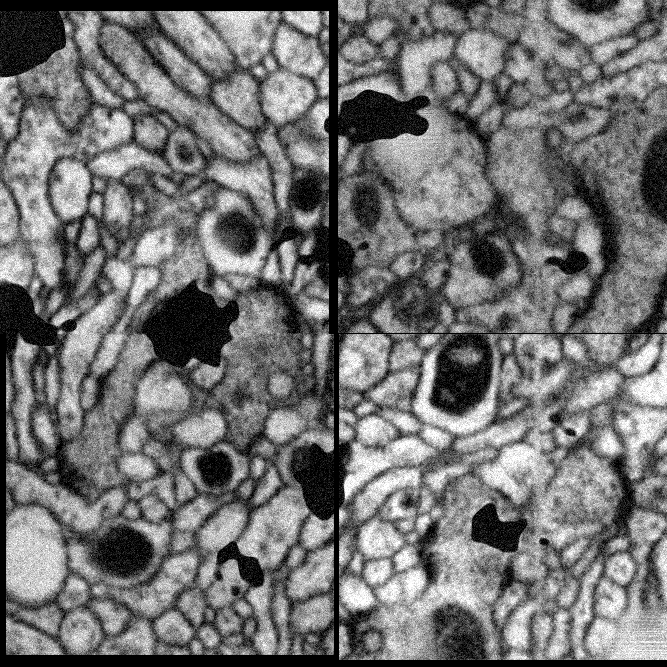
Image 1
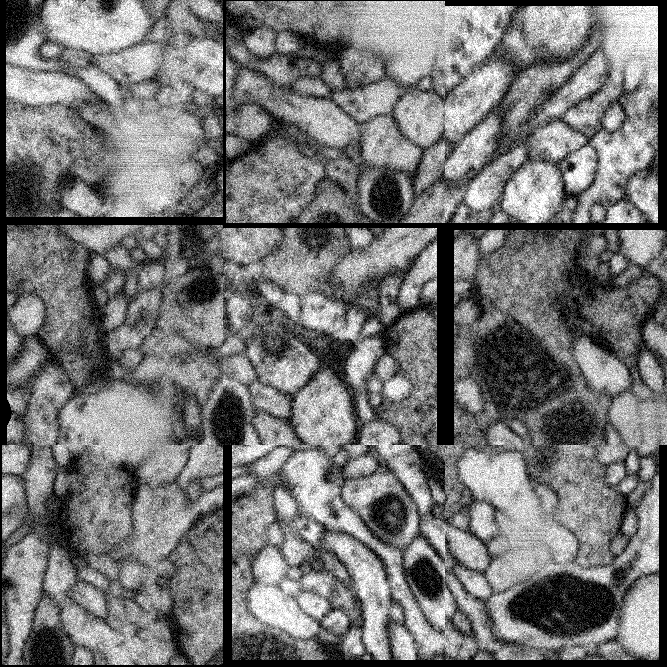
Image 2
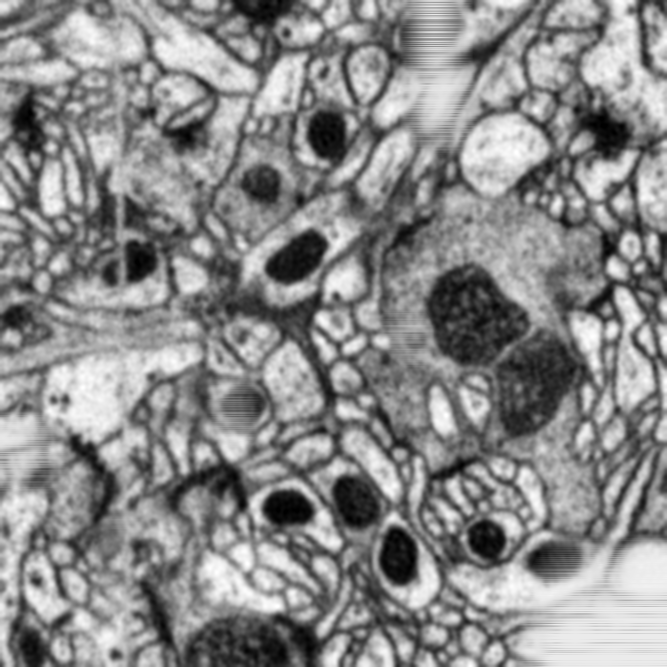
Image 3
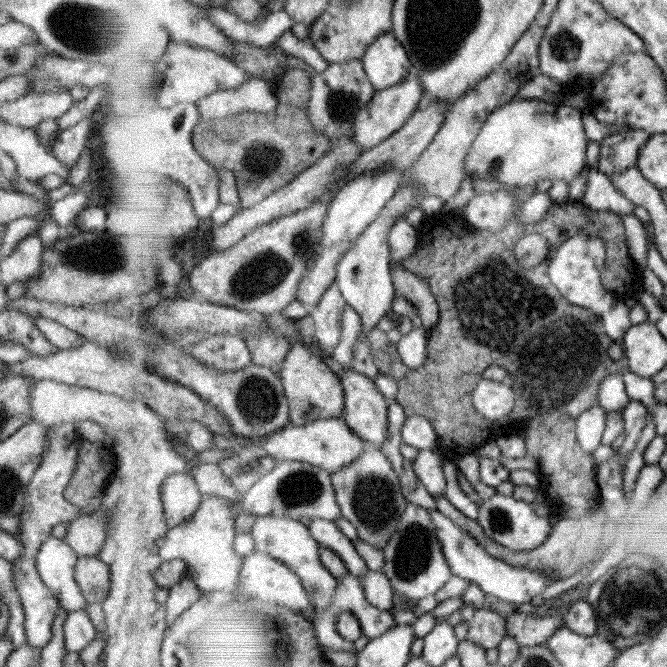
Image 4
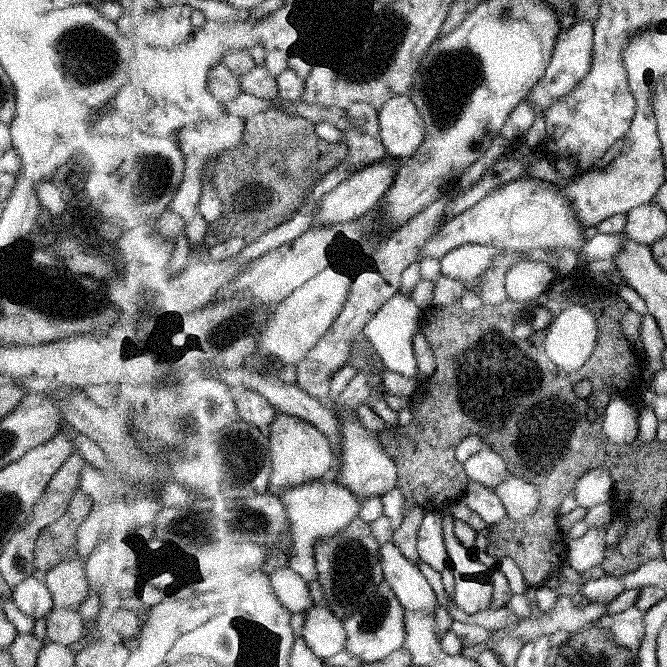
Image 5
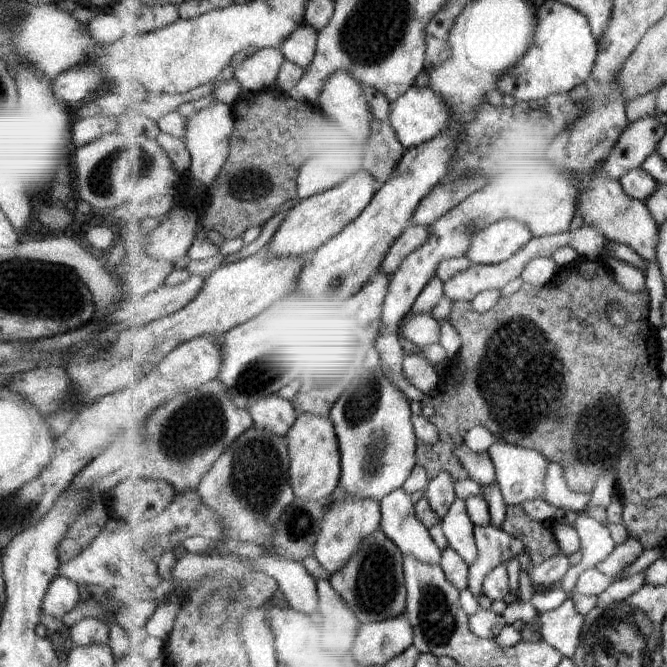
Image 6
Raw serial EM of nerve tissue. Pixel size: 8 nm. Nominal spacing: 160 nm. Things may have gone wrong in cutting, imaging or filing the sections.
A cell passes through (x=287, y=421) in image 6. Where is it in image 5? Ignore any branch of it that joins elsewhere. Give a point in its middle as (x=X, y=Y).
(x=254, y=408)

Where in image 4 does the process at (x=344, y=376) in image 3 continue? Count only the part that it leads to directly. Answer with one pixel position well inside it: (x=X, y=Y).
(x=365, y=275)

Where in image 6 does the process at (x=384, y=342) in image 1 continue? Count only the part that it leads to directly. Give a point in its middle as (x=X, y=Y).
(x=316, y=459)

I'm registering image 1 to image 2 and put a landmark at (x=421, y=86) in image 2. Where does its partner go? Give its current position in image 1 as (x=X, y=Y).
(x=284, y=64)

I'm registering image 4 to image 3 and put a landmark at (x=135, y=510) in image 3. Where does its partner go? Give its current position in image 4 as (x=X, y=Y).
(x=148, y=488)

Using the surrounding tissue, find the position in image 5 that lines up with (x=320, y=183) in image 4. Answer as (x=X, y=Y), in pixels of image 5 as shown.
(x=316, y=230)

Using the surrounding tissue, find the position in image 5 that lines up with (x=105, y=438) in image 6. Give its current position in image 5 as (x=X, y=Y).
(x=91, y=447)

